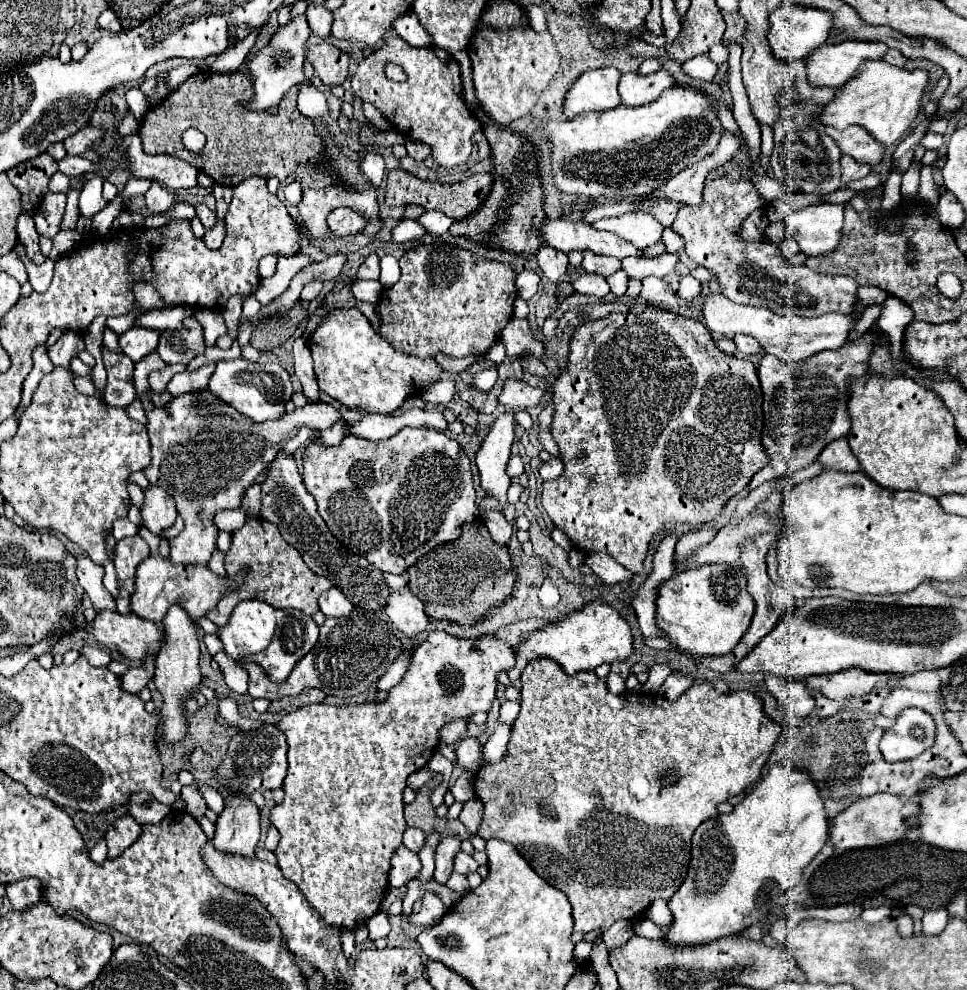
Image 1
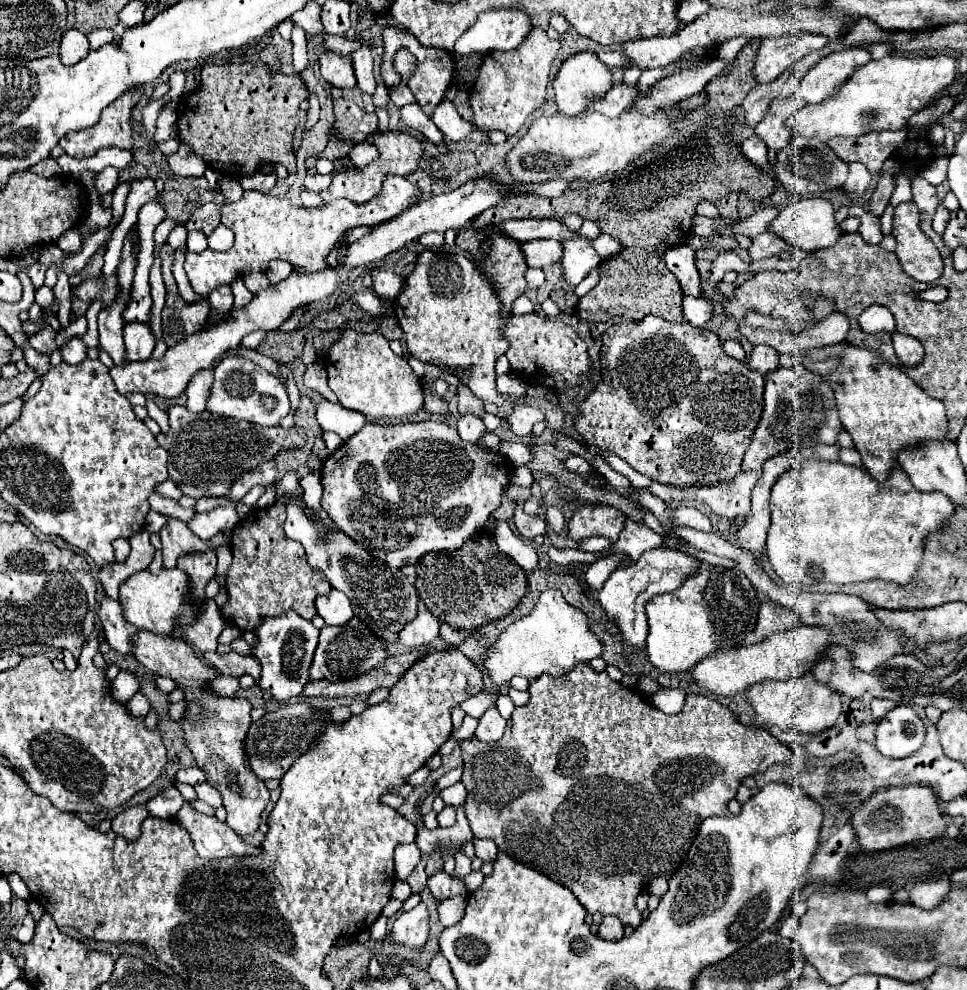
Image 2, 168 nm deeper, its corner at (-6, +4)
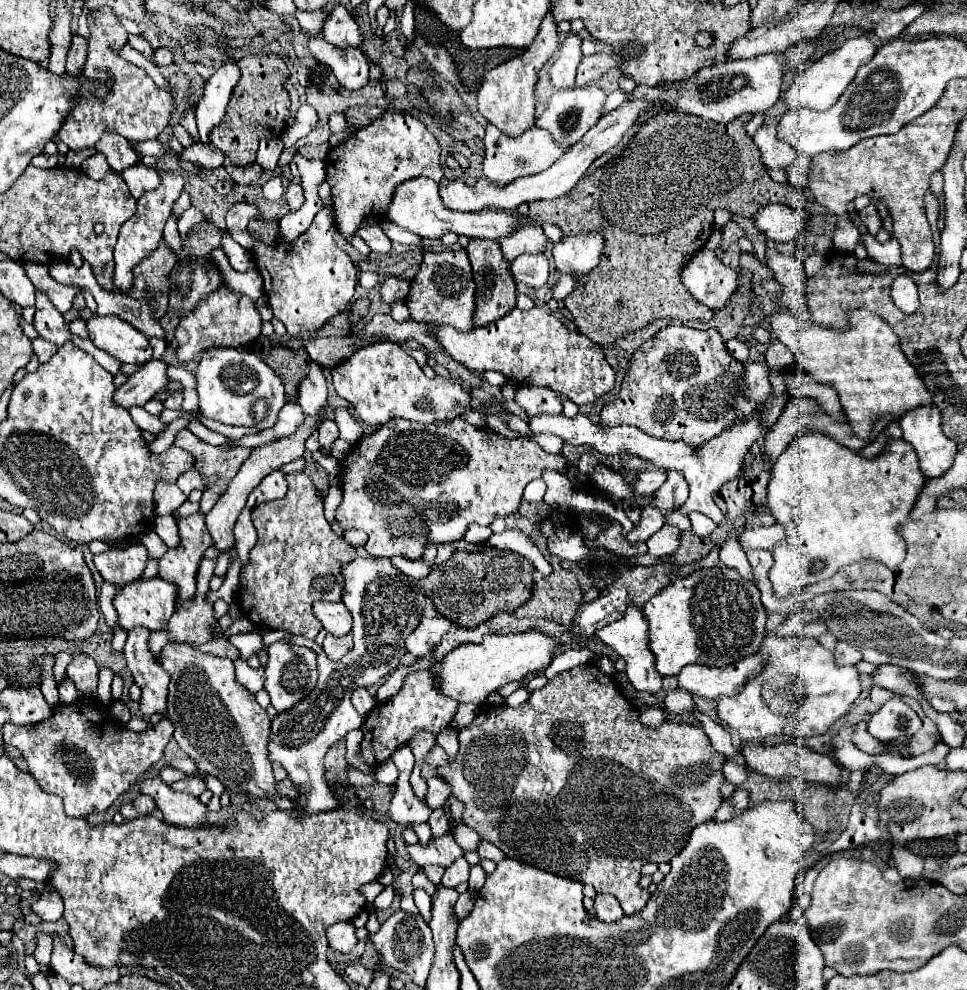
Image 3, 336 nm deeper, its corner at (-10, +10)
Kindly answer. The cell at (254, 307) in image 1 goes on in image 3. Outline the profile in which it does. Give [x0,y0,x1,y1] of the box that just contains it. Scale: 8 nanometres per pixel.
[221,234,253,272]

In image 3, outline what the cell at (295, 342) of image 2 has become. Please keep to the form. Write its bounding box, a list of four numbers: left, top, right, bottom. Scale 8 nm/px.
[263,344,311,402]

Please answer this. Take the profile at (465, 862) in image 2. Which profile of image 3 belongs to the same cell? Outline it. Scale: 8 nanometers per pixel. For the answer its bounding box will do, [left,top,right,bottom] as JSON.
[441,858,471,888]

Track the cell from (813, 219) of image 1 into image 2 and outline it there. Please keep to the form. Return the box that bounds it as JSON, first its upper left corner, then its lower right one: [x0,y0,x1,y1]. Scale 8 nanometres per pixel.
[769,198,841,252]

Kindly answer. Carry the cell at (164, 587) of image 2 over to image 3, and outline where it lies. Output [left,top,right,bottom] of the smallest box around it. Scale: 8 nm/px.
[113,576,177,632]

